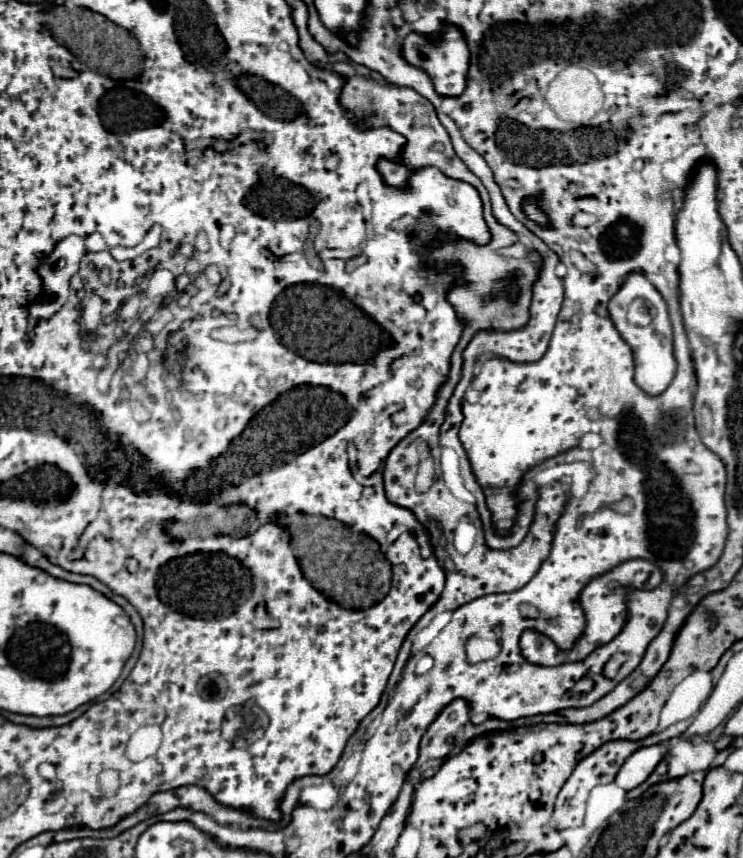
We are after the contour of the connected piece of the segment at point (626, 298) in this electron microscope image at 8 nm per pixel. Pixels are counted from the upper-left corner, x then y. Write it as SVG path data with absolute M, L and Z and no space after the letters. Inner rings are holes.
M631 274L625 284L619 288L619 292L609 300L609 314L621 334L621 338L631 346L633 356L635 356L635 382L637 386L647 392L649 396L659 396L667 390L667 386L675 378L677 370L677 360L673 354L673 330L671 330L671 320L667 314L667 304L663 302L661 294L657 288L643 276L643 274ZM640 298L643 309L650 313L650 320L646 320L646 327L634 326L627 320L627 310L633 300Z

